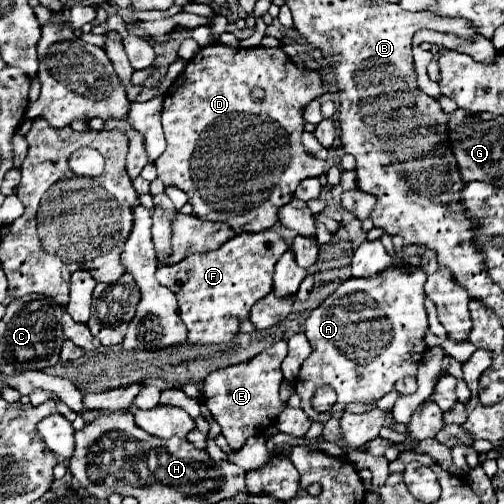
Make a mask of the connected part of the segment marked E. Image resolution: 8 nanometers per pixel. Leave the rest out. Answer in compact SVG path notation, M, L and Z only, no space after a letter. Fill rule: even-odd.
M279 340L251 360L227 366L223 370L215 370L203 380L201 400L209 408L213 418L219 422L221 434L233 450L239 450L251 434L259 434L269 424L273 424L277 414L283 410L285 404L279 400L279 384L283 380L281 360L285 358L285 354L287 342Z

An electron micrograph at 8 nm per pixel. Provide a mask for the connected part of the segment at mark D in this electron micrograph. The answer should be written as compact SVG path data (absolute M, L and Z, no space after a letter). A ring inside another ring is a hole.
M213 44L213 46L205 46L197 52L195 58L191 58L187 62L187 70L183 70L177 80L171 84L171 88L165 92L165 104L163 104L163 132L165 132L165 140L167 140L167 148L165 152L153 162L157 168L157 176L165 182L165 186L177 186L181 188L187 196L189 196L189 204L193 206L193 212L197 216L201 216L203 220L217 220L217 222L227 222L231 228L239 228L235 232L261 232L271 228L277 222L277 208L281 204L287 204L293 198L293 192L297 188L297 184L303 178L309 176L321 176L325 172L325 162L307 154L303 144L301 144L301 134L303 134L303 110L311 100L321 98L325 92L325 82L321 78L319 70L297 70L297 66L291 60L285 60L285 64L281 64L281 48L233 48L233 46L223 46L223 44ZM255 88L261 88L265 92L265 96L261 100L255 100L251 96L251 92Z

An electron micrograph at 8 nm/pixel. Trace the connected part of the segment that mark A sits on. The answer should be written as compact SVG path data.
M393 260L383 272L371 278L347 278L339 282L337 290L325 298L315 310L311 310L305 322L305 336L311 342L311 356L303 362L301 372L295 380L295 392L301 396L301 408L311 420L323 422L323 414L313 408L313 394L321 386L331 386L337 392L337 402L331 406L329 416L341 416L345 404L349 402L371 402L387 394L393 384L403 376L415 376L417 364L421 362L427 346L423 342L427 330L425 312L425 292L423 284L427 272L421 266L401 266Z

